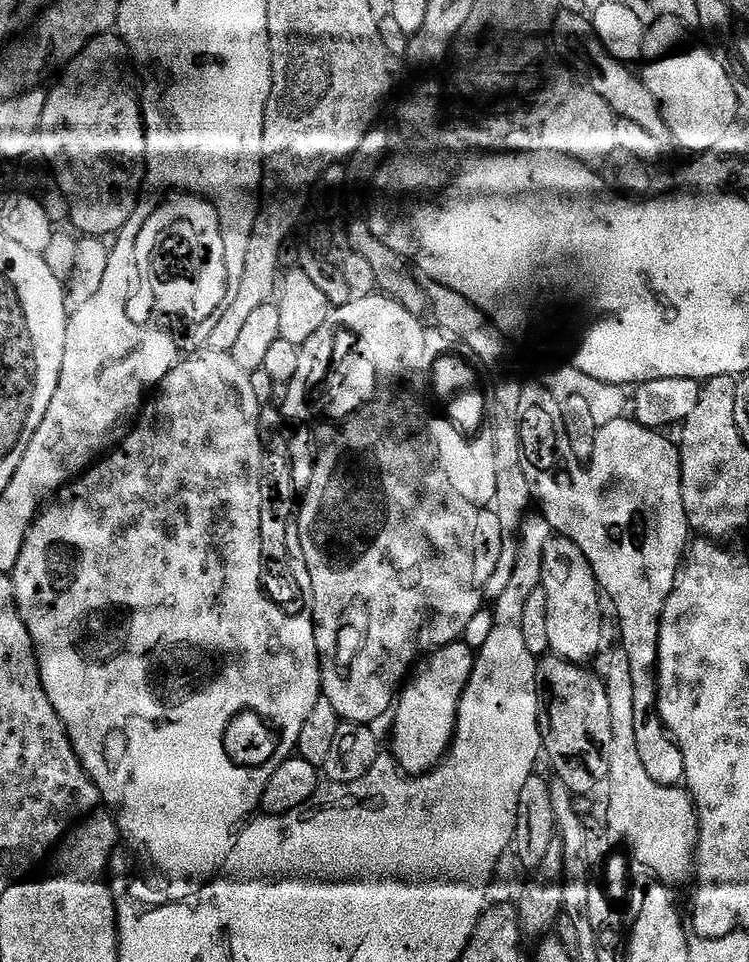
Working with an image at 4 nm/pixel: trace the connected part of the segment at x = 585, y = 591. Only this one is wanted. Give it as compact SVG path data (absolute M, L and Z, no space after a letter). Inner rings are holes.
M553 535L552 540L546 542L546 554L542 554L540 587L546 590L546 635L550 637L551 655L560 656L572 664L592 662L588 660L599 654L600 643L604 640L604 612L600 609L600 584L594 578L594 570L590 570L590 562L586 562L586 554L564 536Z

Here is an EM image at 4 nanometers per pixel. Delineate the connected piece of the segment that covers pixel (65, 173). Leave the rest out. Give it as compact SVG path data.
M119 35L96 36L63 69L64 77L50 88L42 110L38 144L44 147L44 156L60 189L68 195L70 224L84 236L108 238L119 233L134 214L146 180L146 168L141 163L146 157L144 109L140 106L138 84L136 88L128 59L128 45Z

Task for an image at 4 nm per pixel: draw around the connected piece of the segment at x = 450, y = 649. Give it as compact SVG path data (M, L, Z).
M457 642L425 655L407 677L394 705L396 721L390 737L391 755L396 757L404 772L411 776L429 772L451 746L452 736L456 733L460 699L475 664L473 649L463 642Z

